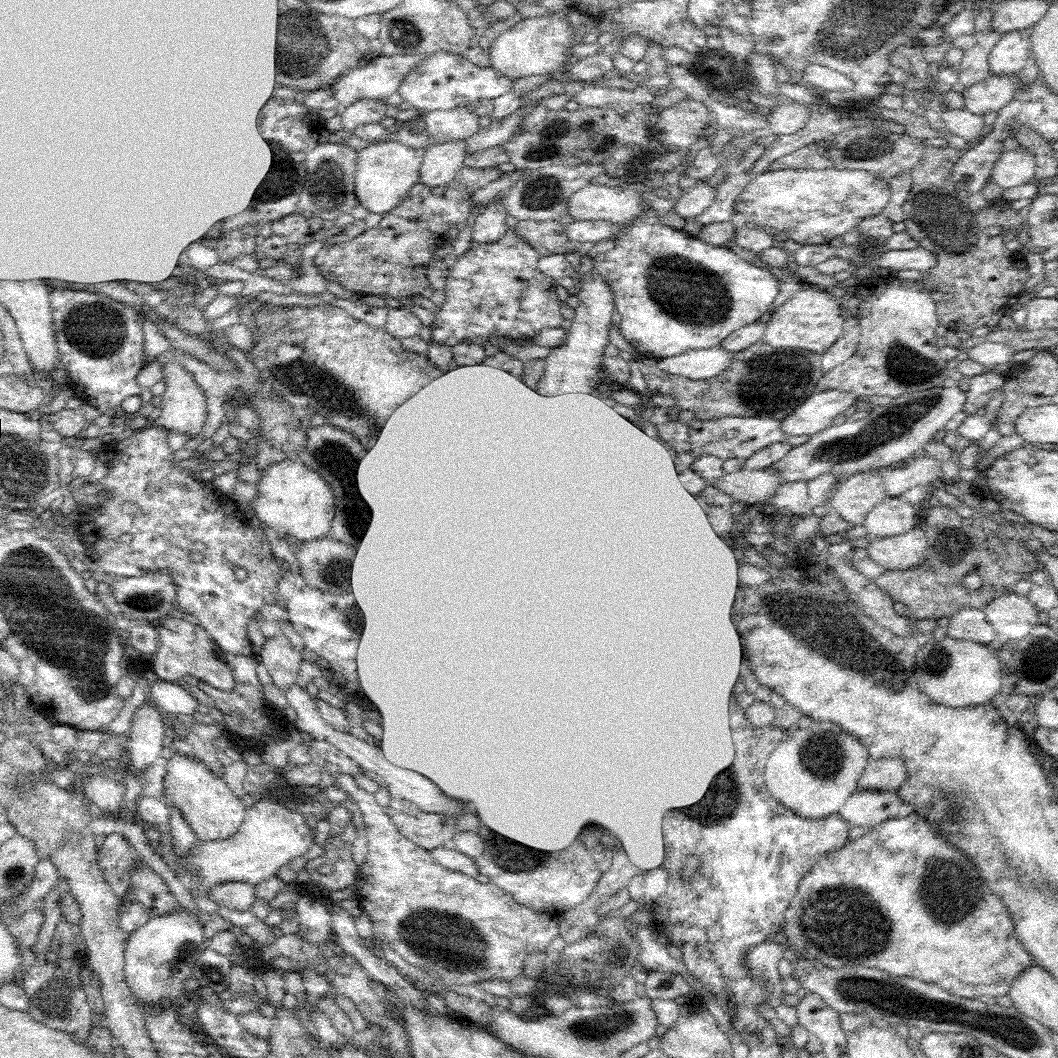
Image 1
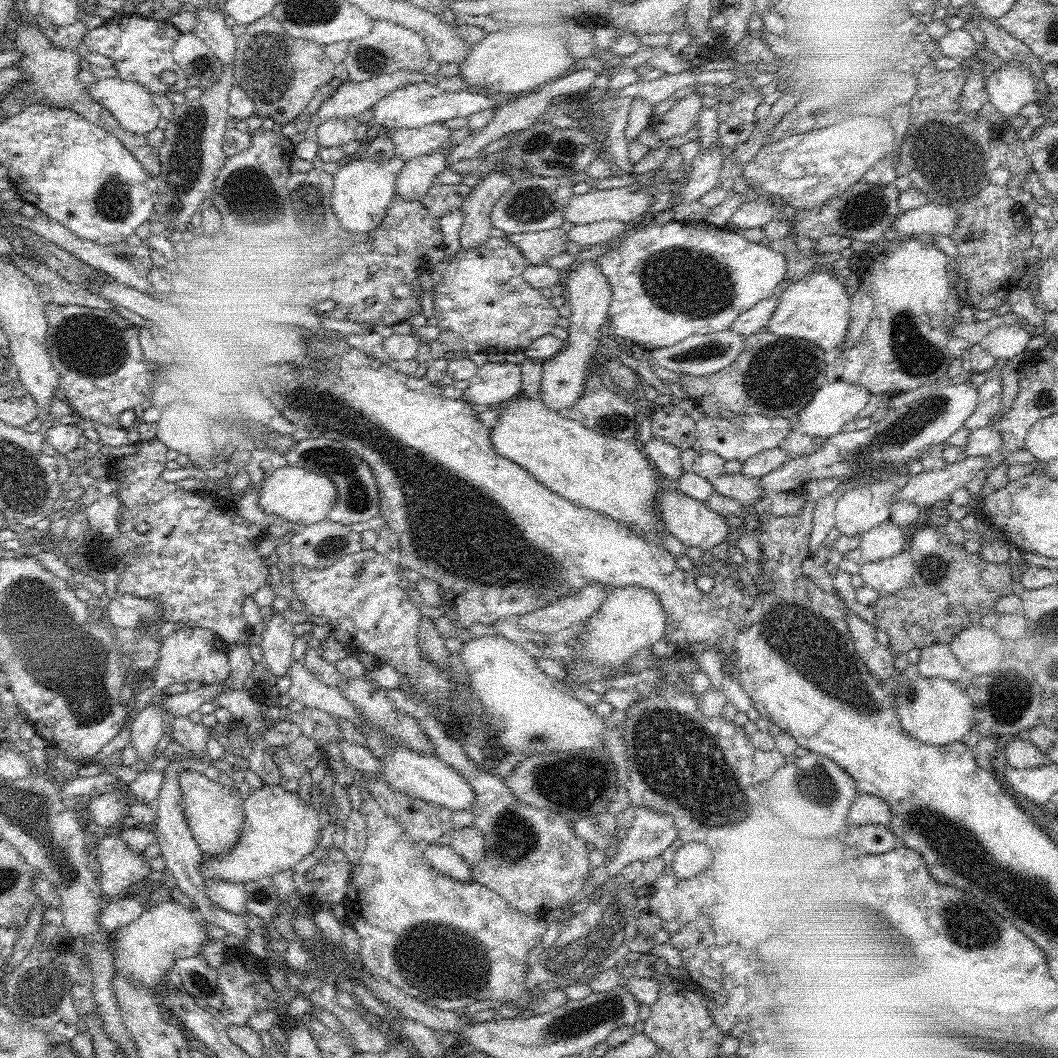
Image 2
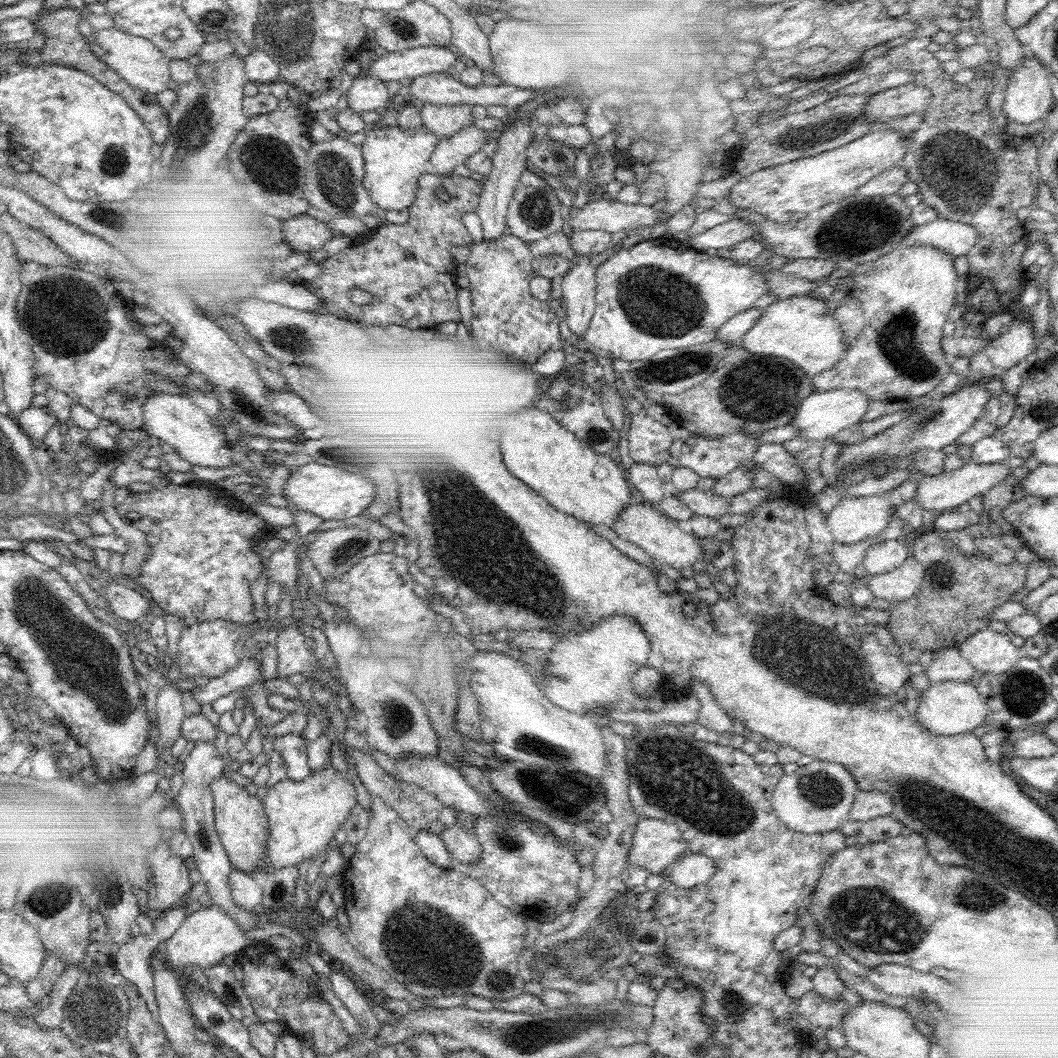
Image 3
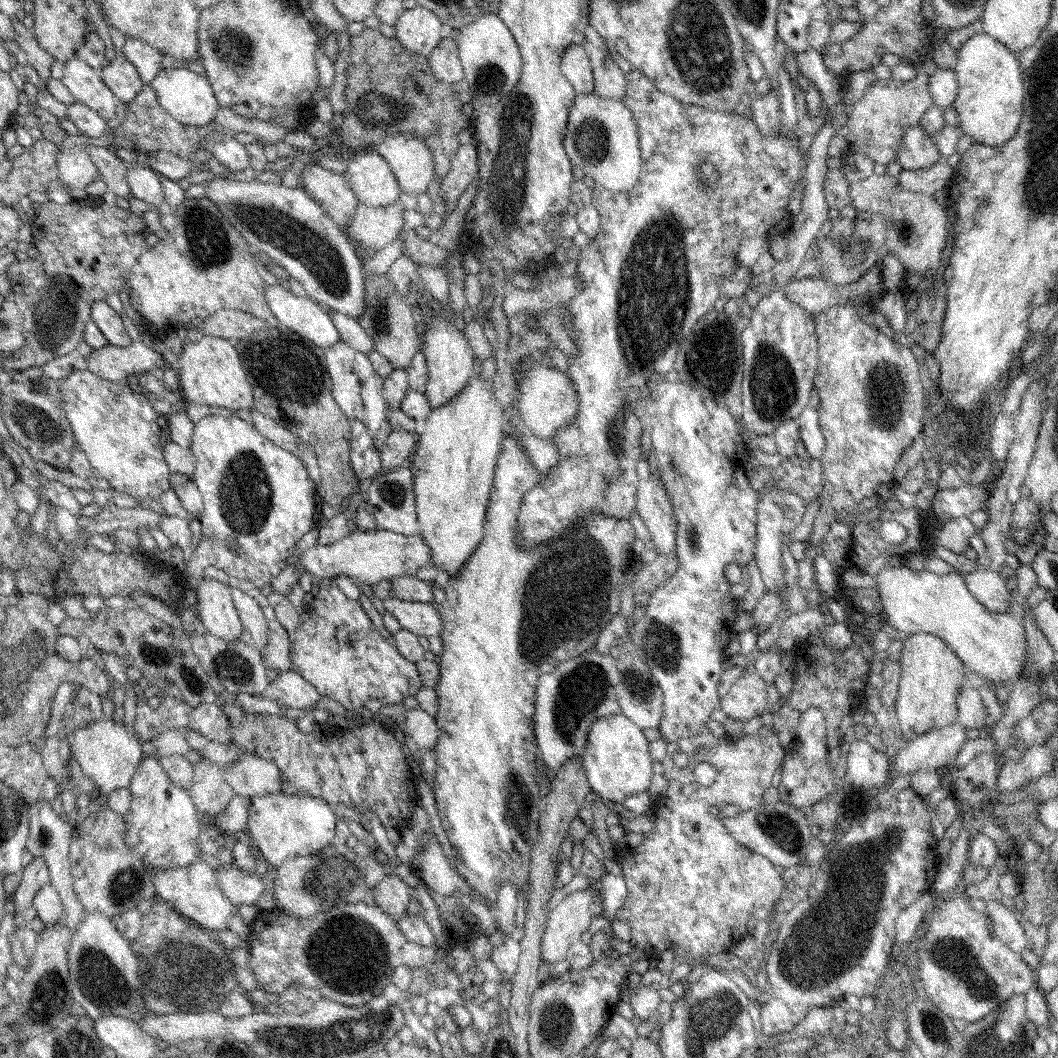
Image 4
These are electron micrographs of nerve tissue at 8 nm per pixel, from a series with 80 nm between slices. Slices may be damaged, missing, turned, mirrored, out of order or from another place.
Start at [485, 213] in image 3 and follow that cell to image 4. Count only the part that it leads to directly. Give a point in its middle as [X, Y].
[292, 688]

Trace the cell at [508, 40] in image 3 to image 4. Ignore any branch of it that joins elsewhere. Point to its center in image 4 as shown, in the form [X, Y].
[104, 748]

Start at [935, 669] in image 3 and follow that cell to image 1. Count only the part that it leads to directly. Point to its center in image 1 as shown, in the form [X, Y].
[972, 624]

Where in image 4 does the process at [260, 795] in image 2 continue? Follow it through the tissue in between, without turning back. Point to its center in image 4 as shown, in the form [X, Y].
[994, 644]

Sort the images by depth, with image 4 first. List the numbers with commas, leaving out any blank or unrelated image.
4, 1, 2, 3

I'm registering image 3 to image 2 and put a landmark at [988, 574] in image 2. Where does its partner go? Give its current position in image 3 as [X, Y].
[1003, 583]

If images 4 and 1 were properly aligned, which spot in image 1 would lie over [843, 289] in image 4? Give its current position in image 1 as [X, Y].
[572, 955]

